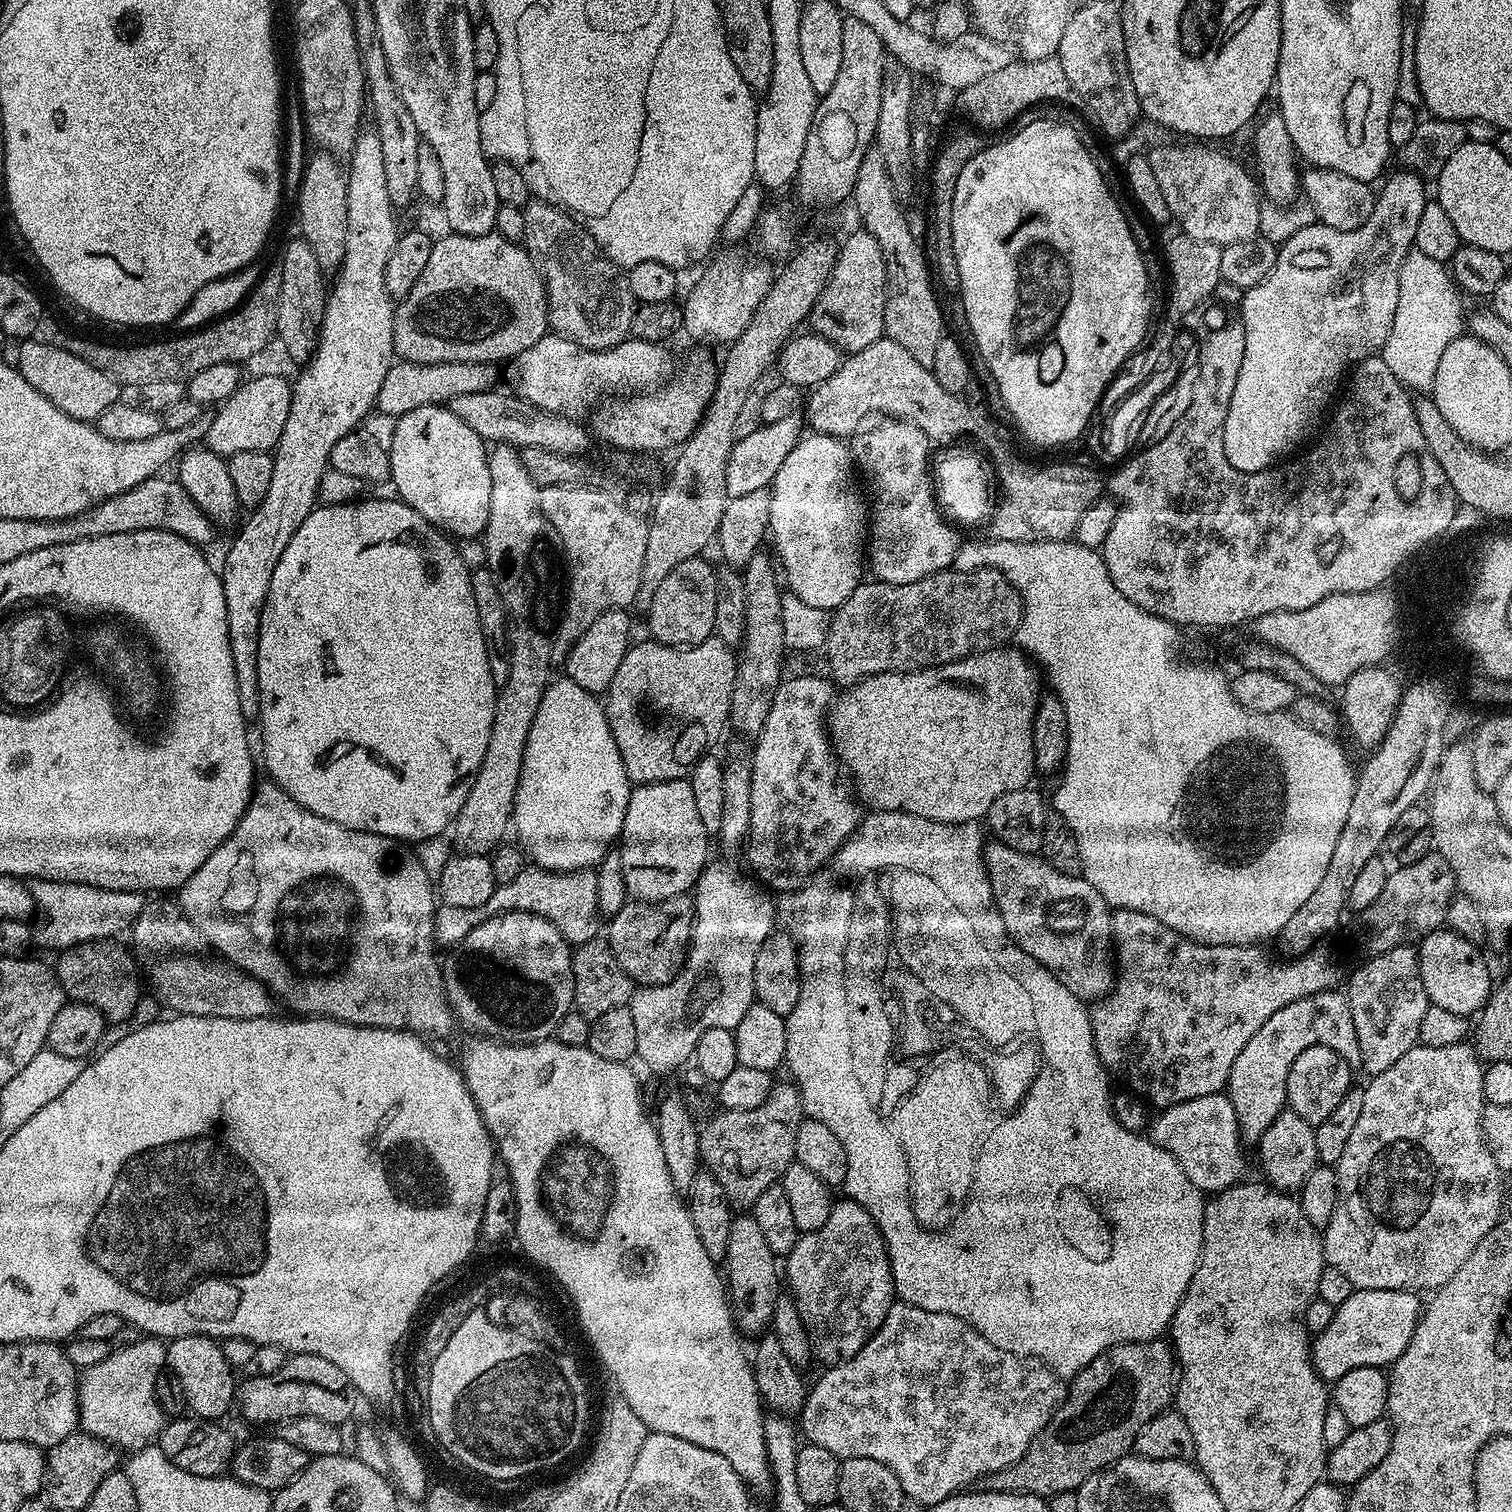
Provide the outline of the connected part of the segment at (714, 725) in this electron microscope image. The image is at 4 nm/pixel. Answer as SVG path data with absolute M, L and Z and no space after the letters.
M651 638L645 641L629 647L606 693L608 725L633 785L682 780L691 773L701 756L711 749L708 747L723 734L724 724L726 728L729 723L738 663L734 648L717 638L691 644L689 648L671 648Z

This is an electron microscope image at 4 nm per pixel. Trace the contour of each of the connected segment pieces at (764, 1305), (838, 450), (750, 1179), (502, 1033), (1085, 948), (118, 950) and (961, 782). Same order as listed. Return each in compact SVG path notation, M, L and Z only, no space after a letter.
M751 1214L740 1215L733 1219L730 1242L726 1242L726 1254L723 1258L723 1263L728 1264L726 1288L730 1293L730 1307L737 1329L745 1337L756 1338L769 1331L774 1306L782 1294L782 1272L781 1269L780 1272L776 1269L778 1258L770 1250L756 1219Z
M809 433L803 435L799 443L796 444L794 450L786 456L782 465L779 466L778 472L770 485L771 504L769 524L770 538L774 540L776 546L775 555L777 556L784 580L789 584L789 591L802 599L802 602L809 603L810 606L817 606L819 609L826 609L829 612L835 611L839 606L853 593L853 590L861 583L862 566L864 567L864 557L866 554L866 543L868 540L868 508L866 502L864 504L858 488L853 480L854 461L852 459L851 449L839 438L830 435L822 435L820 433Z
M787 1082L788 1084L773 1083L772 1093L766 1098L766 1102L762 1102L762 1106L754 1106L752 1110L720 1110L717 1111L717 1116L709 1122L708 1125L703 1125L700 1128L700 1159L706 1165L707 1171L714 1174L714 1178L718 1178L718 1182L722 1182L722 1186L726 1190L729 1201L733 1205L739 1206L741 1209L751 1209L752 1204L758 1198L758 1194L762 1194L762 1190L766 1190L771 1184L777 1183L783 1177L784 1172L794 1163L796 1159L796 1139L798 1138L798 1126L806 1118L804 1111L804 1102L800 1099L800 1091L797 1090L795 1083Z
M503 912L482 922L482 926L474 926L474 930L470 930L470 934L451 949L452 957L442 968L444 988L455 1019L472 1028L468 1030L473 1033L513 1044L537 1044L540 1040L549 1039L560 1019L574 1008L573 951L573 945L562 938L558 926L538 914Z
M988 842L984 846L984 865L992 886L992 893L1004 920L1010 938L1026 954L1030 954L1046 970L1050 970L1079 1000L1095 1002L1112 991L1116 978L1114 967L1114 945L1112 942L1113 909L1104 901L1102 894L1080 876L1067 876L1050 866L1039 855L1031 852L1010 850L1010 846L999 842Z
M112 938L91 940L63 949L59 953L60 961L54 964L54 971L69 1001L94 1006L94 1010L104 1015L105 1021L123 1024L135 1017L142 989L135 958L116 943L120 942Z
M1015 646L988 648L984 652L976 653L975 656L956 660L953 664L940 664L937 668L922 668L918 672L883 672L877 676L868 676L864 680L859 680L857 684L845 687L841 691L844 693L841 696L839 693L835 697L826 721L828 734L836 749L837 757L847 767L849 764L850 767L856 768L854 788L859 799L867 807L869 804L869 809L878 812L909 812L915 816L947 824L980 822L987 817L990 806L994 806L994 798L1002 798L1002 794L1006 794L1010 790L1022 790L1029 787L1033 783L1032 775L1037 775L1032 723L1042 697L1040 680L1042 684L1042 676L1037 665Z

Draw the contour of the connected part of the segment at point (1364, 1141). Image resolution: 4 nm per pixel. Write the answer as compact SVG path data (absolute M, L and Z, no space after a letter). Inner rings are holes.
M1417 1043L1390 1066L1388 1070L1373 1075L1363 1085L1364 1097L1362 1098L1362 1110L1358 1113L1358 1122L1354 1125L1350 1139L1346 1142L1346 1150L1342 1158L1334 1165L1336 1177L1340 1183L1340 1195L1342 1202L1337 1204L1330 1222L1322 1229L1324 1241L1324 1259L1327 1267L1342 1270L1346 1278L1350 1278L1353 1289L1359 1290L1406 1290L1417 1294L1431 1293L1441 1288L1474 1254L1478 1242L1490 1234L1495 1224L1500 1223L1502 1213L1500 1207L1504 1204L1504 1180L1494 1154L1488 1149L1488 1143L1484 1140L1482 1130L1482 1114L1484 1113L1485 1099L1482 1090L1482 1078L1484 1077L1485 1065L1476 1054L1476 1049L1471 1043L1455 1044L1454 1046L1426 1046Z

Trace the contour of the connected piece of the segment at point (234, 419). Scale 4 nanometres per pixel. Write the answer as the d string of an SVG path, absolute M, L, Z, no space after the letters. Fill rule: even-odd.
M256 376L253 380L245 379L240 389L225 400L222 410L216 416L216 420L224 428L232 428L232 448L239 449L275 449L278 438L282 434L282 426L286 426L286 414L290 414L290 402L292 401L292 384L284 376Z

